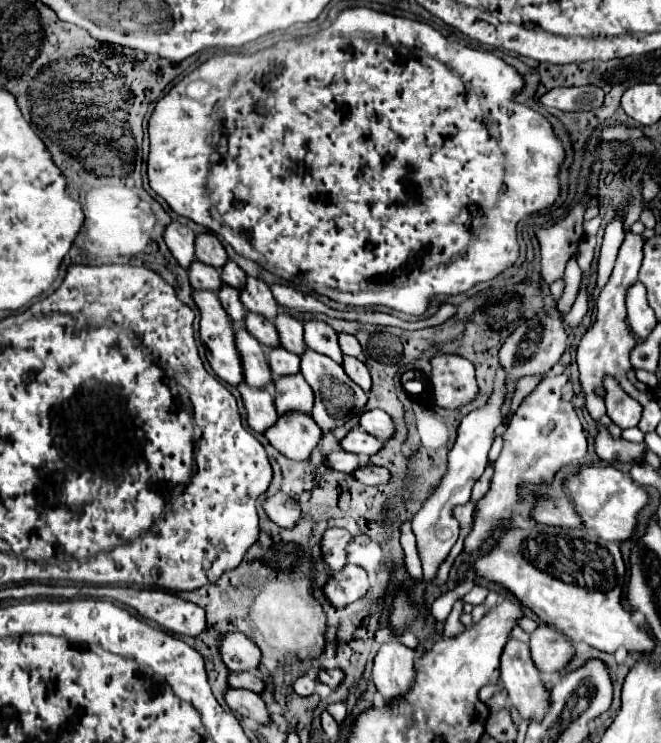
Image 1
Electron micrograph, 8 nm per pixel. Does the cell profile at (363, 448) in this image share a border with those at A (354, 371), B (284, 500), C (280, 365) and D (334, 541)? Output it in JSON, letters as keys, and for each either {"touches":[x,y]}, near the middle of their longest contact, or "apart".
{"A":"apart","B":"apart","C":"apart","D":"apart"}

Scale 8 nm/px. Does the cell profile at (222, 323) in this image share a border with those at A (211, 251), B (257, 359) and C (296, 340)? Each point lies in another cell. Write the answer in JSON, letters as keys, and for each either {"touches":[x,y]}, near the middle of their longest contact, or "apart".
{"A":"apart","B":{"touches":[239,354]},"C":"apart"}

